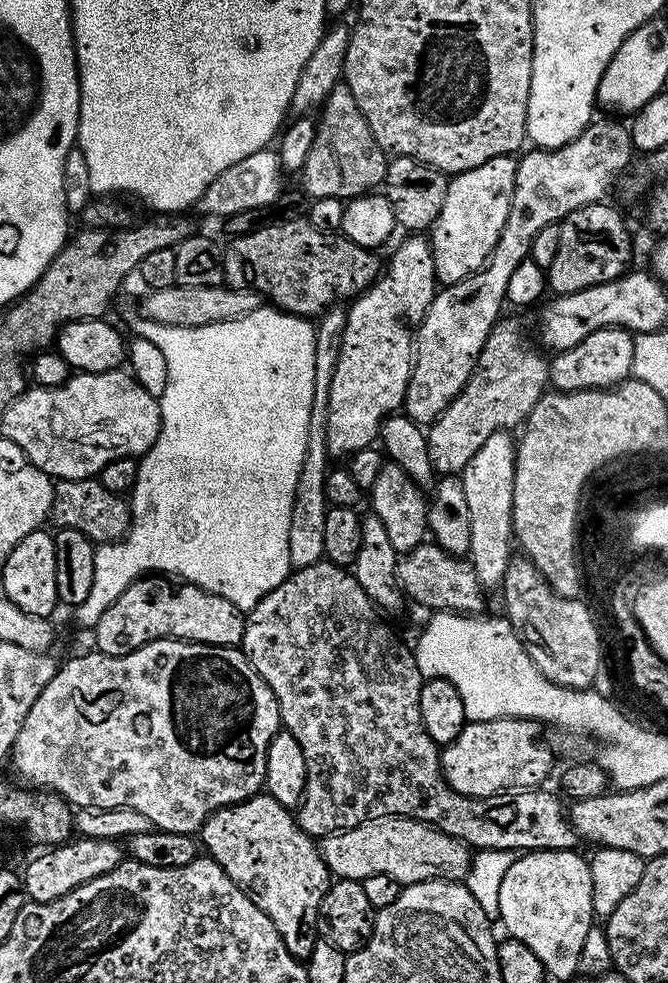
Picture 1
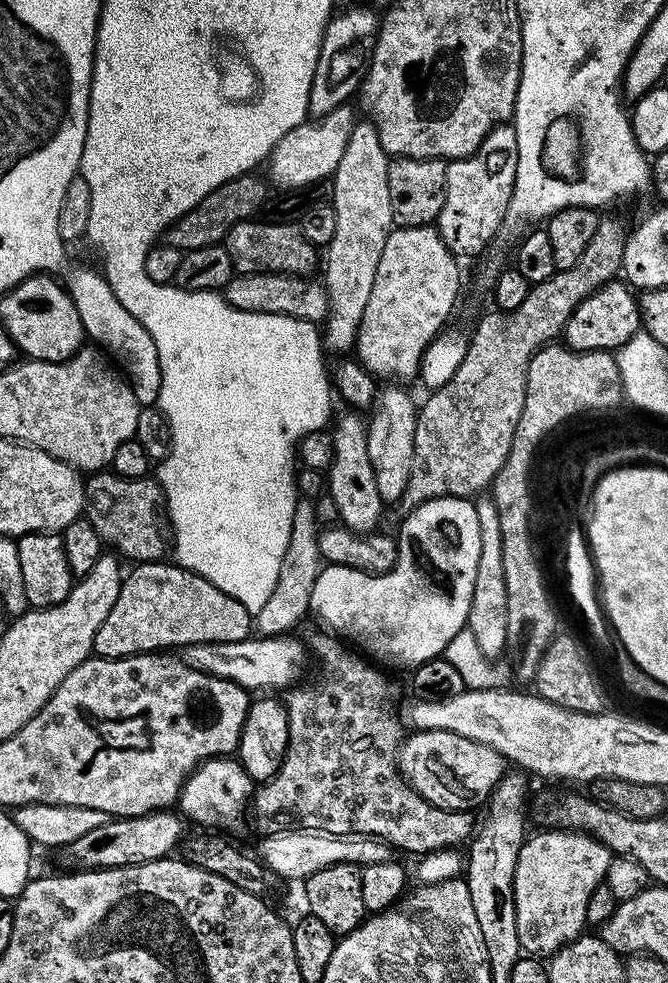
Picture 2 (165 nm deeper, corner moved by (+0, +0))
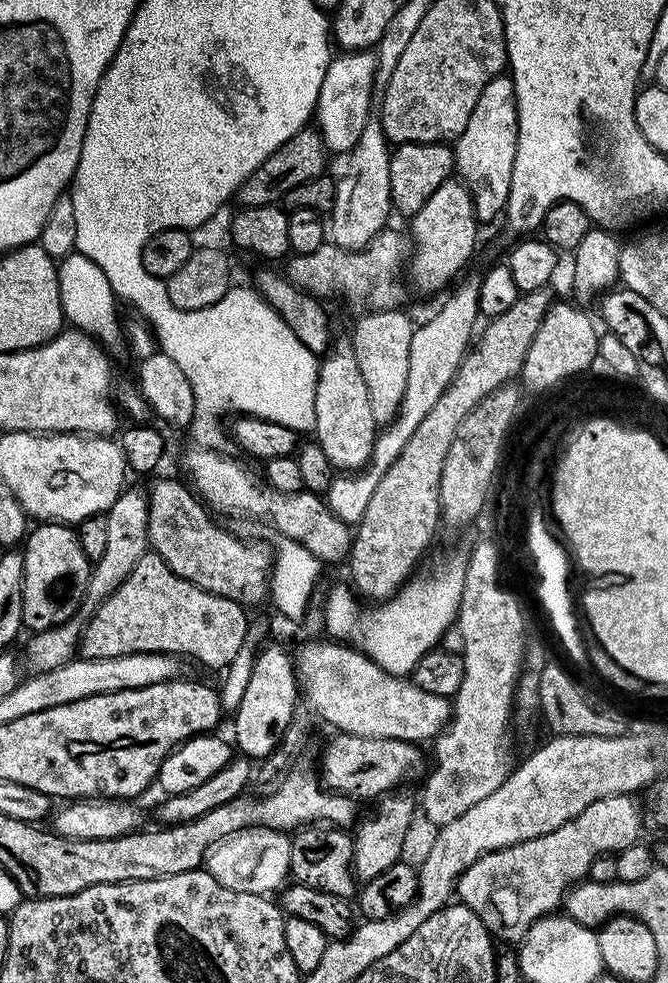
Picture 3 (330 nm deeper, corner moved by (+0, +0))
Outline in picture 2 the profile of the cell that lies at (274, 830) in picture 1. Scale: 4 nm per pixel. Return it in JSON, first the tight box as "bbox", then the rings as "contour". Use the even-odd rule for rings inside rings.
{"bbox":[178,756,254,830],"contour":[[[214,756],[204,760],[194,769],[180,788],[178,812],[181,817],[193,820],[204,830],[228,830],[249,811],[254,795],[254,781],[241,766],[239,759],[232,756]]]}

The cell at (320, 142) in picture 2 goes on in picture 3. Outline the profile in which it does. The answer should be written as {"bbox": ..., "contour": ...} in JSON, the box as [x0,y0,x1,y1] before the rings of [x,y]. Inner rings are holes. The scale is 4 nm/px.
{"bbox":[314,50,376,153],"contour":[[[372,50],[362,52],[344,52],[340,56],[333,55],[328,61],[326,78],[322,78],[322,86],[318,94],[318,102],[314,113],[314,124],[321,136],[324,137],[324,146],[329,153],[351,153],[356,147],[358,138],[362,138],[362,130],[370,122],[368,111],[373,111],[372,92],[376,88],[376,53]]]}

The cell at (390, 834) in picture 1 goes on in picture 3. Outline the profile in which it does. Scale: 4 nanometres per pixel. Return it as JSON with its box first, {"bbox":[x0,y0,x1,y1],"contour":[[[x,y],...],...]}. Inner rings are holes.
{"bbox":[202,828,291,894],"contour":[[[243,828],[208,847],[202,868],[230,890],[272,894],[289,879],[291,845],[289,833],[279,828]]]}

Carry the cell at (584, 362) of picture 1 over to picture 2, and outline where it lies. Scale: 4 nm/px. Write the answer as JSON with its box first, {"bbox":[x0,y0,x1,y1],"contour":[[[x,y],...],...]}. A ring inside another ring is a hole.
{"bbox":[562,280,642,352],"contour":[[[615,280],[600,287],[585,298],[567,320],[562,333],[563,341],[575,352],[617,351],[637,333],[642,326],[640,306],[635,293],[627,283]]]}

